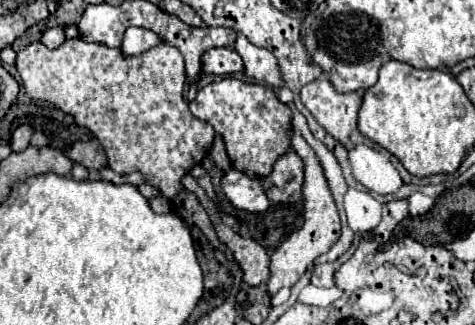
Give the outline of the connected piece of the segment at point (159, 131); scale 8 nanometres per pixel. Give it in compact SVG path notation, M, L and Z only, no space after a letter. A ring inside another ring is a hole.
M68 39L54 51L46 49L42 43L30 43L18 53L16 67L28 97L34 101L48 101L64 113L70 113L80 127L90 129L100 141L110 169L122 175L140 171L144 175L144 183L158 189L160 197L168 201L182 191L180 179L194 165L198 165L212 147L212 139L216 135L214 127L194 117L188 109L188 103L182 99L182 89L186 83L184 57L176 47L156 45L138 57L124 57L120 49L86 43L82 39Z

